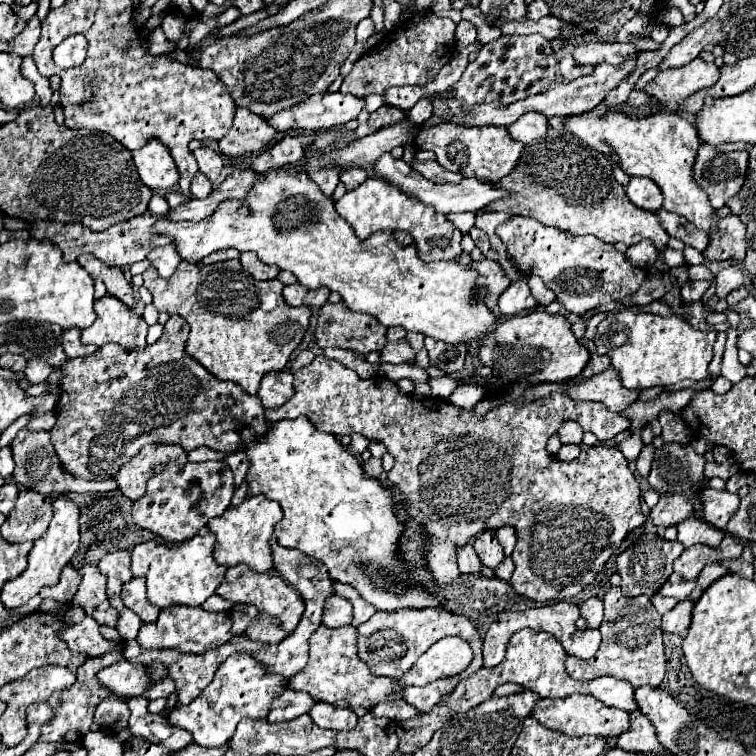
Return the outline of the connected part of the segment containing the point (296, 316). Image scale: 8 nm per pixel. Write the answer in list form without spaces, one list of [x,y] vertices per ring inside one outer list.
[[[238,260],[216,262],[214,266],[198,266],[198,264],[182,262],[174,272],[174,276],[168,280],[160,278],[156,268],[150,266],[142,276],[144,276],[144,286],[154,296],[152,302],[154,308],[158,312],[180,314],[188,322],[192,334],[186,342],[186,354],[192,356],[196,362],[200,362],[216,378],[238,384],[246,394],[258,392],[260,378],[266,372],[282,370],[288,364],[290,354],[300,344],[310,322],[310,308],[306,306],[292,308],[284,302],[282,298],[284,284],[280,280],[260,282],[256,278],[250,278],[250,274],[246,274],[246,270]]]

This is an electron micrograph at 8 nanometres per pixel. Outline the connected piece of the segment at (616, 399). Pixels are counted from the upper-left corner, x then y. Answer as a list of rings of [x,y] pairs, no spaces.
[[[610,366],[598,376],[592,376],[580,384],[568,386],[566,394],[574,400],[596,400],[602,402],[610,412],[622,412],[634,404],[640,396],[640,390],[628,390],[622,386],[618,372]]]

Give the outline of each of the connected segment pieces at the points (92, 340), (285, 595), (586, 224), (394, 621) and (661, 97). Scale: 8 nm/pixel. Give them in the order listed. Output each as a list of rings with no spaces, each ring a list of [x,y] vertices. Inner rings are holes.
[[[106,294],[94,302],[96,322],[82,330],[82,342],[102,346],[108,342],[122,344],[126,348],[144,348],[148,324],[132,308],[118,298]]]
[[[238,564],[238,566],[232,566],[228,572],[226,572],[226,578],[224,578],[224,584],[216,590],[218,596],[226,598],[226,600],[238,600],[242,604],[252,604],[256,606],[260,612],[268,612],[272,616],[278,616],[284,626],[286,626],[286,632],[292,632],[298,622],[300,622],[300,616],[304,612],[304,600],[300,596],[298,590],[294,590],[284,578],[282,574],[272,568],[268,572],[254,572],[250,570],[248,566],[244,564]]]
[[[548,128],[544,138],[526,144],[514,170],[492,186],[504,188],[510,196],[490,202],[484,206],[486,212],[530,216],[544,226],[554,226],[574,236],[592,234],[608,244],[624,242],[626,246],[632,246],[638,244],[640,238],[650,238],[657,250],[664,250],[670,238],[654,212],[638,210],[632,202],[626,202],[622,186],[612,176],[610,158],[586,146],[568,130],[556,132],[554,128]]]
[[[398,610],[398,612],[376,612],[368,622],[358,626],[358,656],[372,666],[372,674],[400,678],[404,676],[412,664],[418,660],[422,652],[426,652],[434,642],[446,636],[464,638],[474,650],[474,662],[464,672],[466,678],[482,668],[482,638],[476,626],[458,614],[440,612],[440,610]]]
[[[696,58],[686,68],[682,66],[678,70],[660,72],[658,78],[654,78],[646,86],[646,92],[654,96],[668,110],[680,112],[686,98],[690,98],[702,88],[714,86],[718,78],[720,78],[720,68],[716,64],[708,64]]]

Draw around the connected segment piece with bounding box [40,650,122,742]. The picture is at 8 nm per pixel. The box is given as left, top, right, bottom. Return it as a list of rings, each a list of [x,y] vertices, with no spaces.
[[[114,650],[114,652],[110,652],[110,654],[106,654],[106,656],[100,656],[100,658],[86,658],[86,660],[76,668],[76,682],[74,682],[70,688],[58,690],[58,692],[54,692],[54,694],[50,696],[48,704],[54,706],[54,722],[42,726],[42,738],[40,738],[42,742],[62,742],[62,740],[66,740],[66,742],[76,742],[76,740],[78,740],[78,742],[80,742],[80,740],[86,736],[86,732],[88,732],[90,726],[92,726],[92,718],[94,718],[96,706],[98,706],[104,698],[112,696],[112,692],[110,692],[108,688],[104,688],[104,686],[98,682],[96,674],[98,674],[98,670],[102,670],[104,666],[110,666],[110,664],[114,664],[114,662],[118,662],[118,660],[122,660],[122,652],[120,652],[120,650]]]

